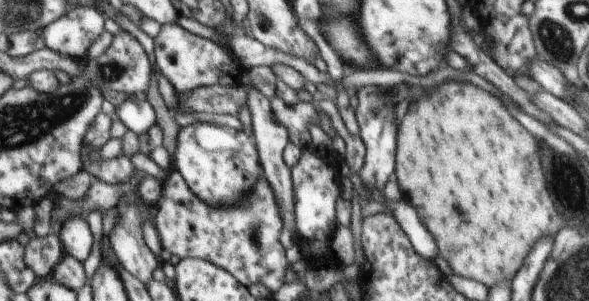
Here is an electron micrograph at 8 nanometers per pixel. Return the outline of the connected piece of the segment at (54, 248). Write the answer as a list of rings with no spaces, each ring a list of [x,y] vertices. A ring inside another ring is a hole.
[[[51,232],[46,237],[30,239],[24,248],[24,263],[40,278],[49,278],[64,256],[59,235]]]

